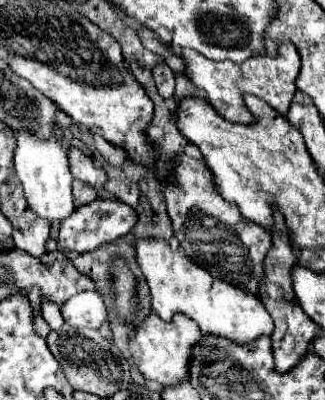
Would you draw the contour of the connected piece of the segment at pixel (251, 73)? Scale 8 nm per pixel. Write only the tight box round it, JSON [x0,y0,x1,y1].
[182,41,300,123]

